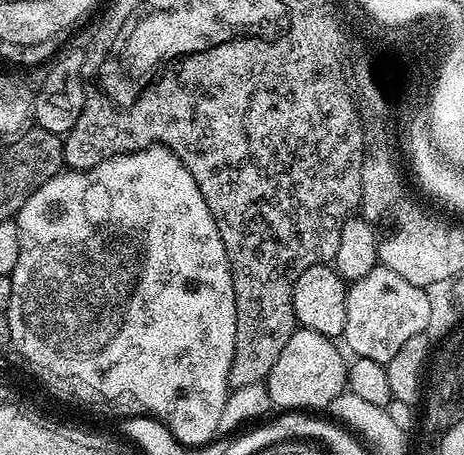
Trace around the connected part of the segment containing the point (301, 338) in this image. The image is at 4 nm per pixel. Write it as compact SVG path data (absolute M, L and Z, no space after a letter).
M298 327L294 330L291 338L287 338L287 346L283 346L283 354L279 354L275 366L271 366L271 374L267 381L269 402L274 409L321 408L325 410L338 394L346 391L347 360L346 357L341 357L342 349L340 347L337 349L333 344L336 343L330 337L310 328Z

